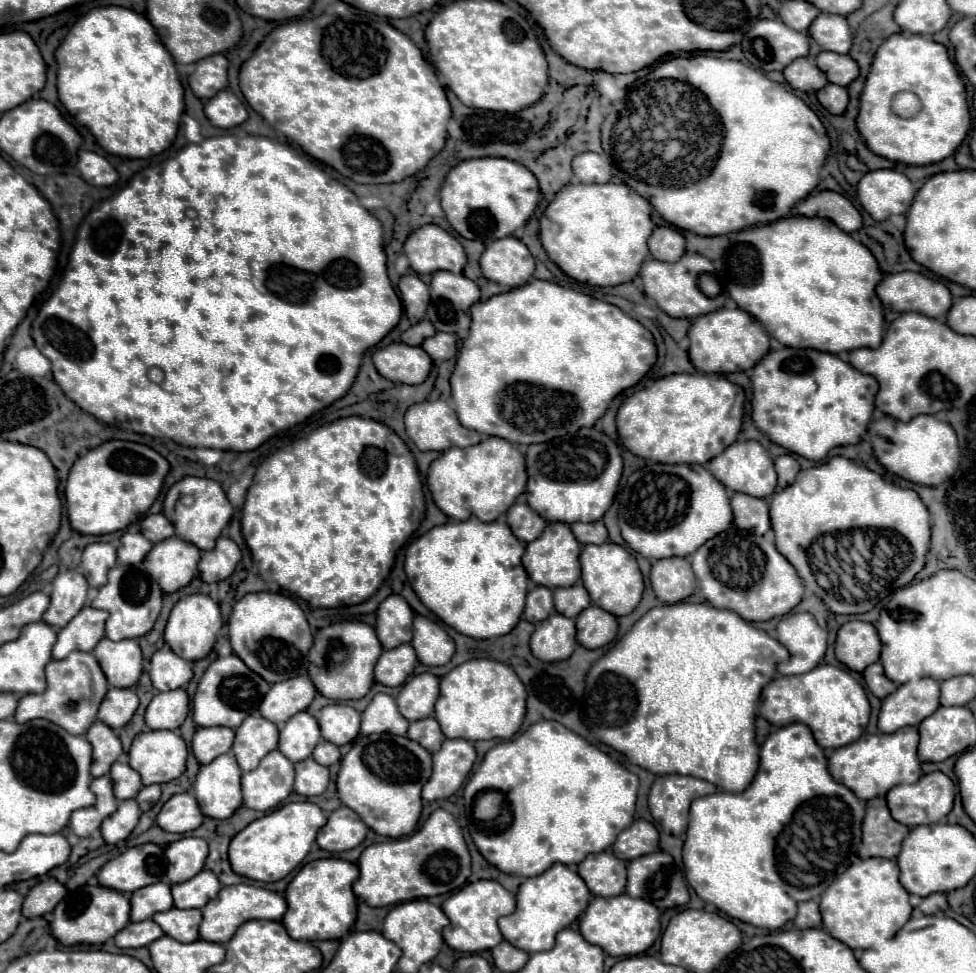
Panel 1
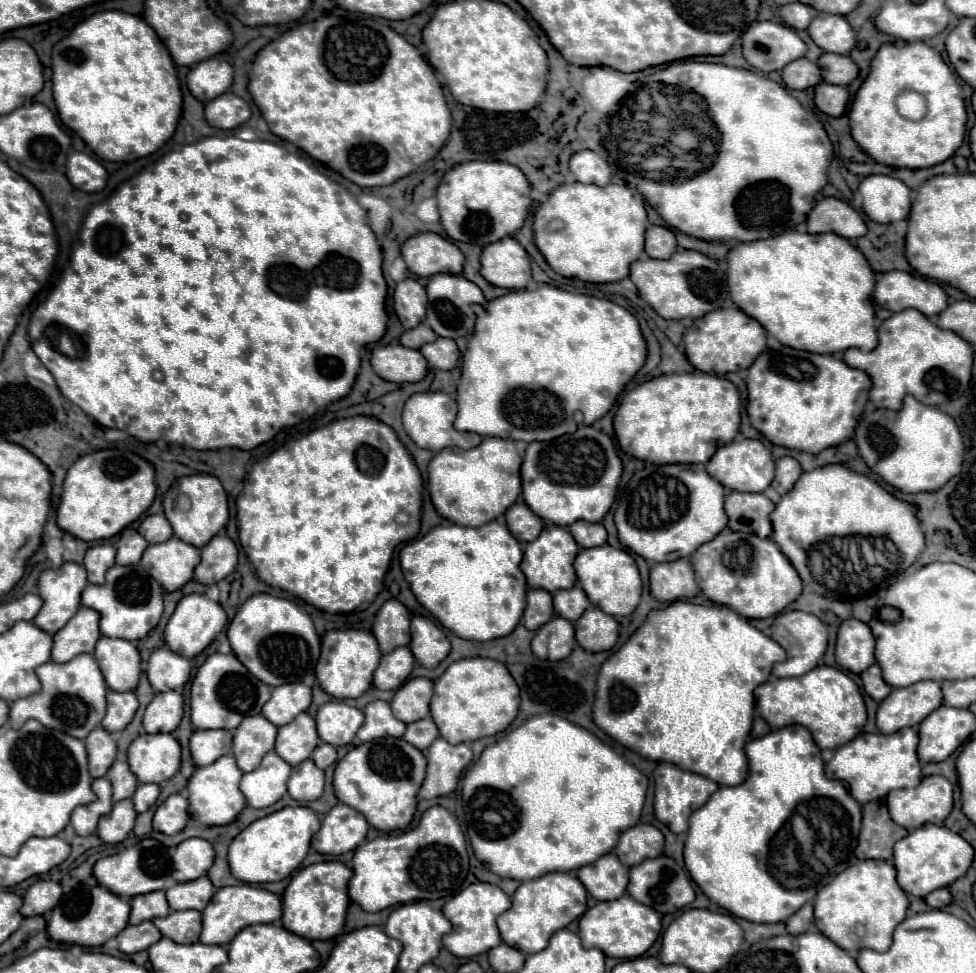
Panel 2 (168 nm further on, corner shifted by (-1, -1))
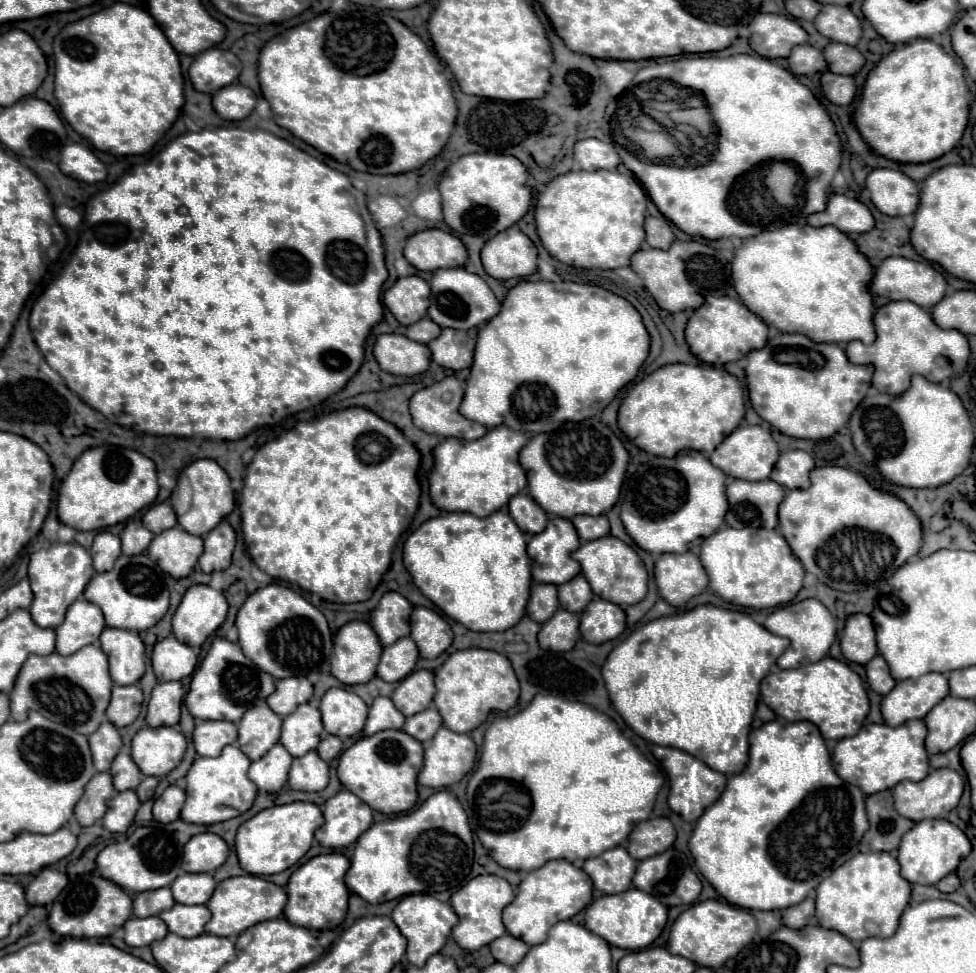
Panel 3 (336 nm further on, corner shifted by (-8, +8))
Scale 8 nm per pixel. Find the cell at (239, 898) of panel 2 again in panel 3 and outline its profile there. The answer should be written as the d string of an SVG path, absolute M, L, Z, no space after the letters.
M244 874L220 882L206 906L212 912L212 918L206 924L206 932L230 938L230 936L238 936L240 932L244 932L248 926L254 926L256 922L274 920L282 916L282 910L286 906L286 890L282 886L276 886L274 882L262 880L260 876Z

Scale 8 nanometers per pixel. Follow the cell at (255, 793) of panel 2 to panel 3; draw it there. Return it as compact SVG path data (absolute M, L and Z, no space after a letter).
M274 744L266 756L250 764L248 778L262 792L280 792L288 780L288 770L292 766L292 756L282 744Z

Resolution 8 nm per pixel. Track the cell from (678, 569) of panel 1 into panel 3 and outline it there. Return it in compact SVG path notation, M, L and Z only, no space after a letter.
M662 554L654 566L660 596L672 606L684 606L708 586L708 576L696 554Z

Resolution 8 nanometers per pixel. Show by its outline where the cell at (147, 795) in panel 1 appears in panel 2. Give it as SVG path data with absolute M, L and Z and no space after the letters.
M147 783L147 785L139 785L135 795L133 795L133 805L135 805L135 811L137 813L145 813L151 805L155 805L159 797L159 785L153 785L153 783Z

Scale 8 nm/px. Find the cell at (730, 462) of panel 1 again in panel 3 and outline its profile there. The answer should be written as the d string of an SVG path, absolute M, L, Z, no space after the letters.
M738 426L710 456L710 462L724 470L724 474L742 480L766 480L780 456L778 444L774 442L766 426Z

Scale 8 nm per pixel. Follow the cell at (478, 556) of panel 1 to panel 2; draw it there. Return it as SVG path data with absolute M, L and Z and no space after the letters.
M489 521L481 527L461 527L455 523L437 525L421 539L407 543L403 547L403 553L399 551L399 559L403 559L401 571L417 601L457 637L471 641L489 641L505 637L517 627L525 609L527 591L525 575L520 569L523 551L521 543L499 521Z

